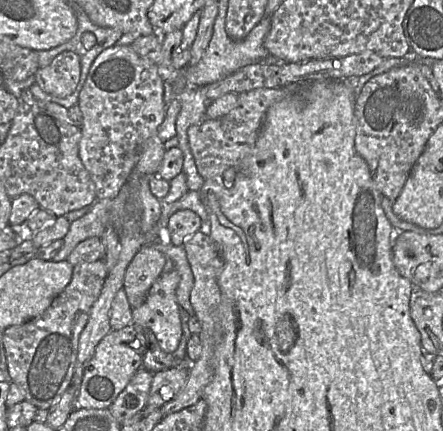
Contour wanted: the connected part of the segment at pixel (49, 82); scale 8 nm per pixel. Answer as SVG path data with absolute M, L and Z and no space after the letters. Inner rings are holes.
M64 51L57 55L46 67L35 73L35 83L53 96L65 98L78 86L81 75L81 61L78 54Z

